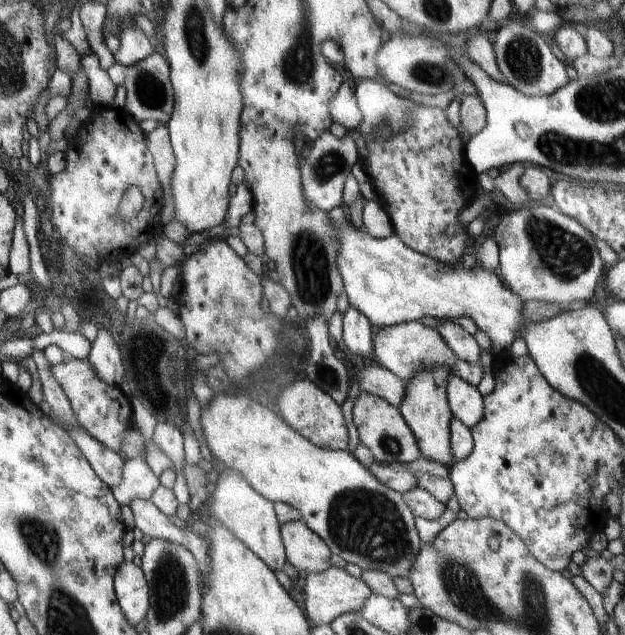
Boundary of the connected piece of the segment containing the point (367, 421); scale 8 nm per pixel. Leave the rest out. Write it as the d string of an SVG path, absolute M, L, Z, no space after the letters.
M360 391L360 394L354 399L352 413L360 443L372 451L376 462L398 466L398 463L410 463L410 461L416 461L422 457L416 438L404 421L399 407L390 405L385 399L372 395L372 393Z

